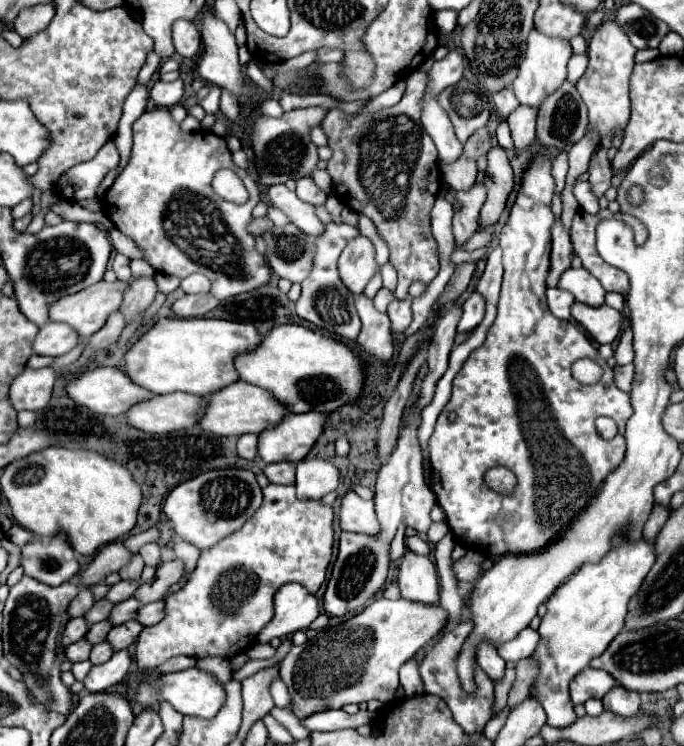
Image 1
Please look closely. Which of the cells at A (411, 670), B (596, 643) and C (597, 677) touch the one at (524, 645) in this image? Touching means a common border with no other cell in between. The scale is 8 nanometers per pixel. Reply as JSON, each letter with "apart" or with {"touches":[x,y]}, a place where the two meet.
{"A":"apart","B":{"touches":[538,642]},"C":"apart"}

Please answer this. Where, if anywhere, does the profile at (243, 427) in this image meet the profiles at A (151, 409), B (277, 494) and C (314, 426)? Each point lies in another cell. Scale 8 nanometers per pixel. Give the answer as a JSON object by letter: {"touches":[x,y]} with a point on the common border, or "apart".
{"A":{"touches":[203,411]},"B":"apart","C":{"touches":[273,425]}}

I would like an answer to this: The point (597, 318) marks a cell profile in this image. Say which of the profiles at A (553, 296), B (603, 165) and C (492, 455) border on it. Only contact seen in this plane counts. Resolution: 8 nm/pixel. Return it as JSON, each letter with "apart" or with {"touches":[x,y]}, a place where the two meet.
{"A":{"touches":[570,310]},"B":"apart","C":{"touches":[585,331]}}

